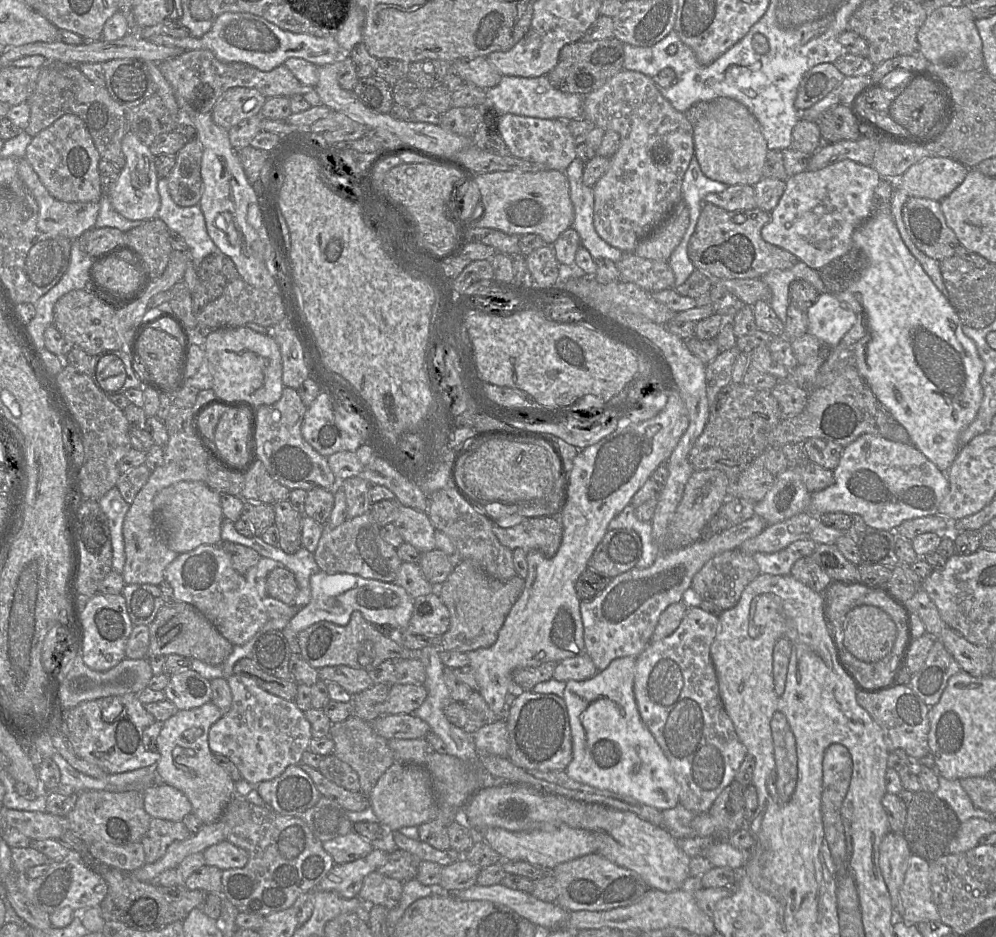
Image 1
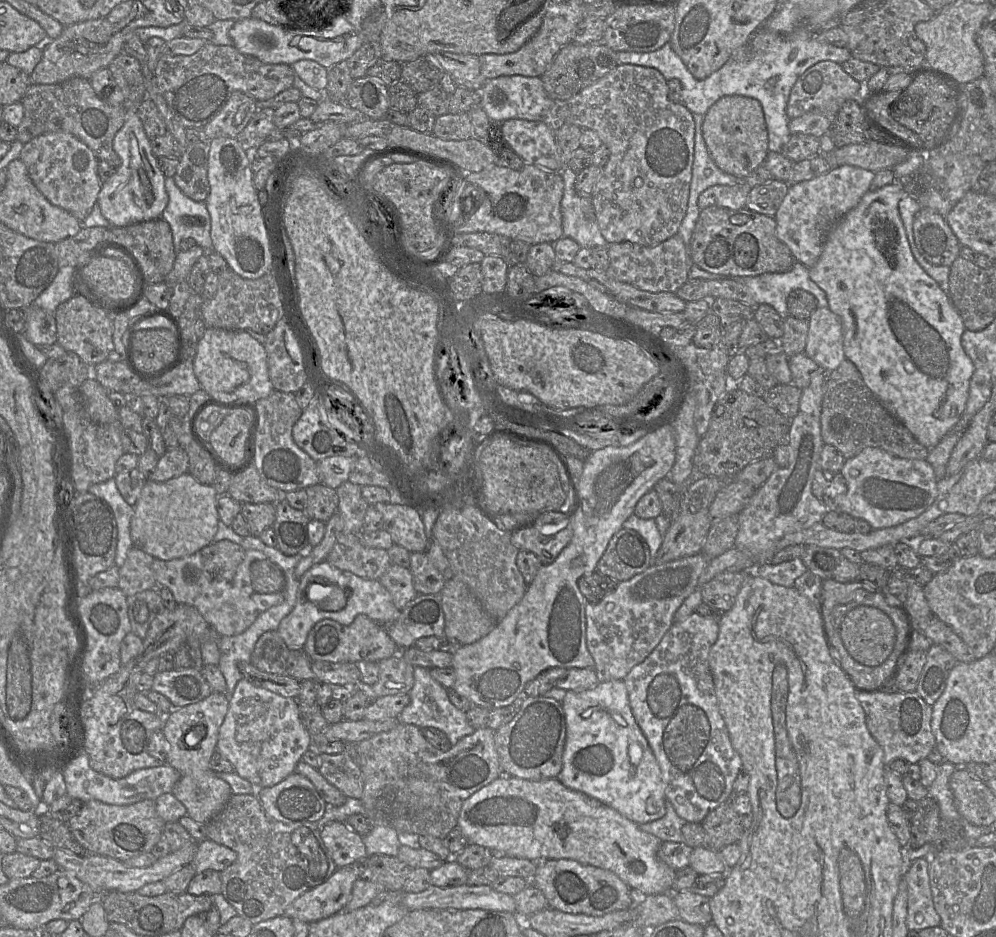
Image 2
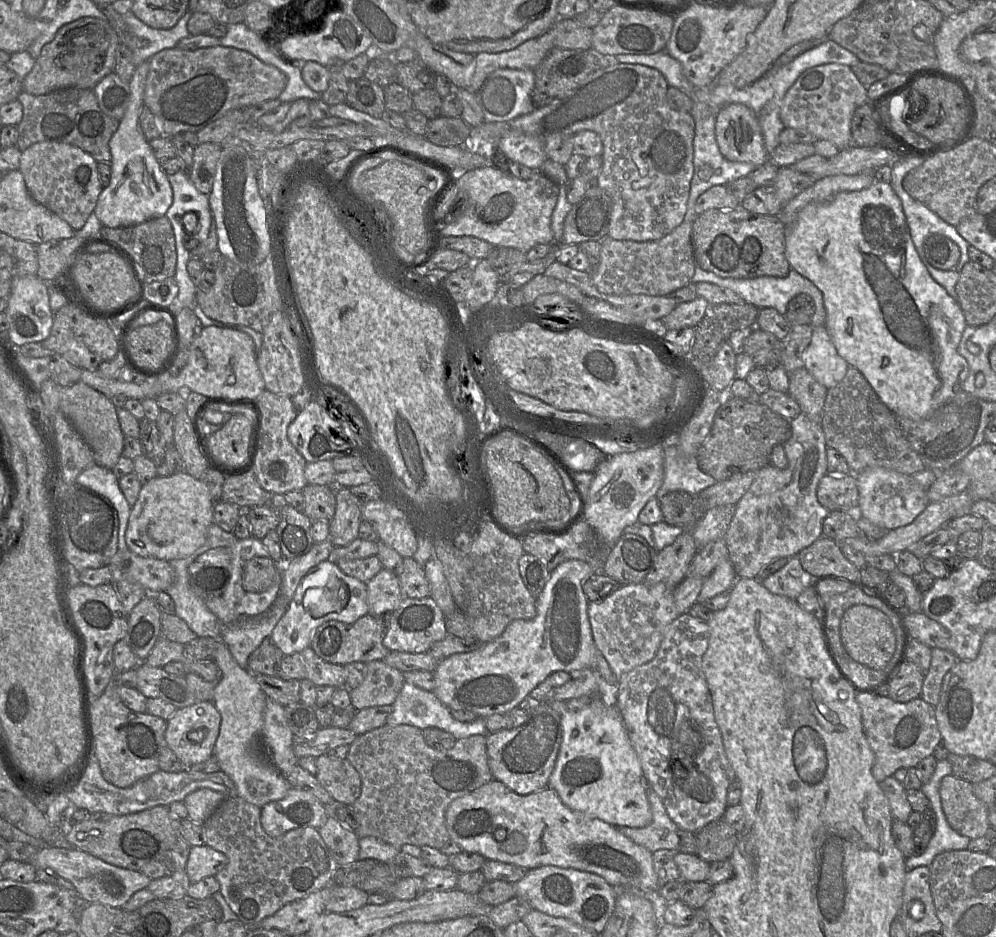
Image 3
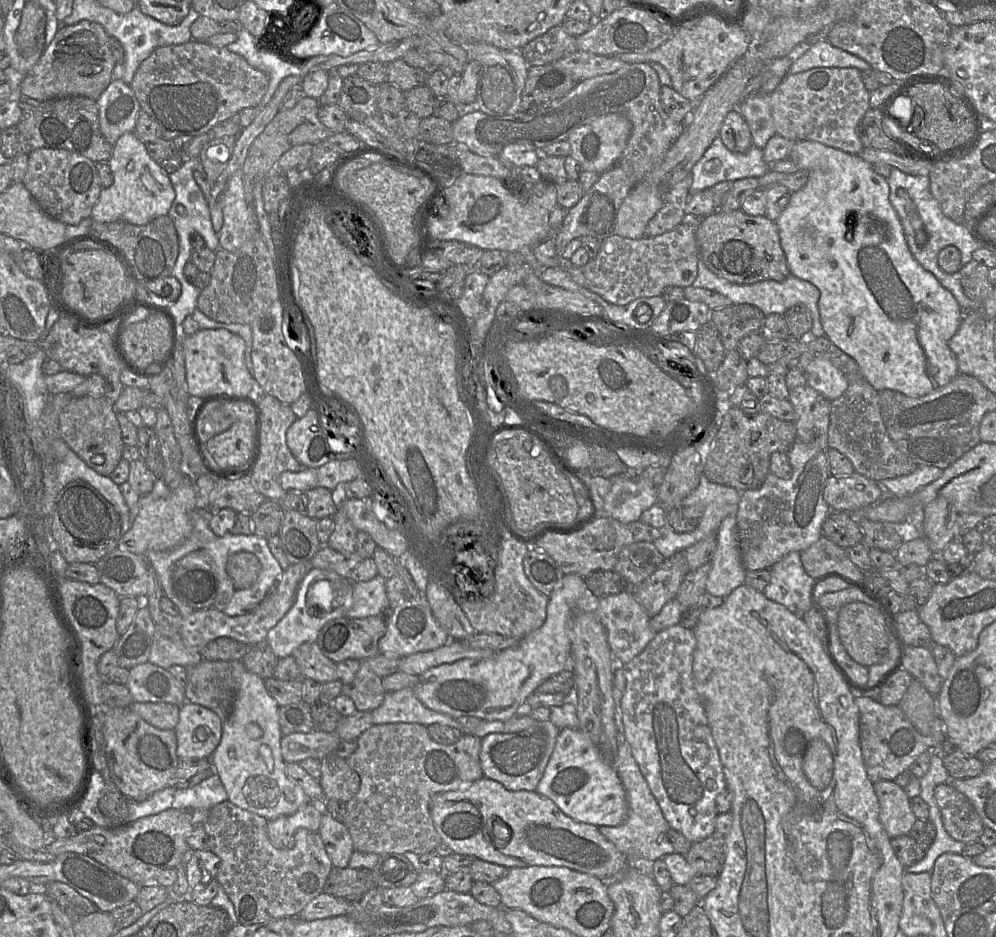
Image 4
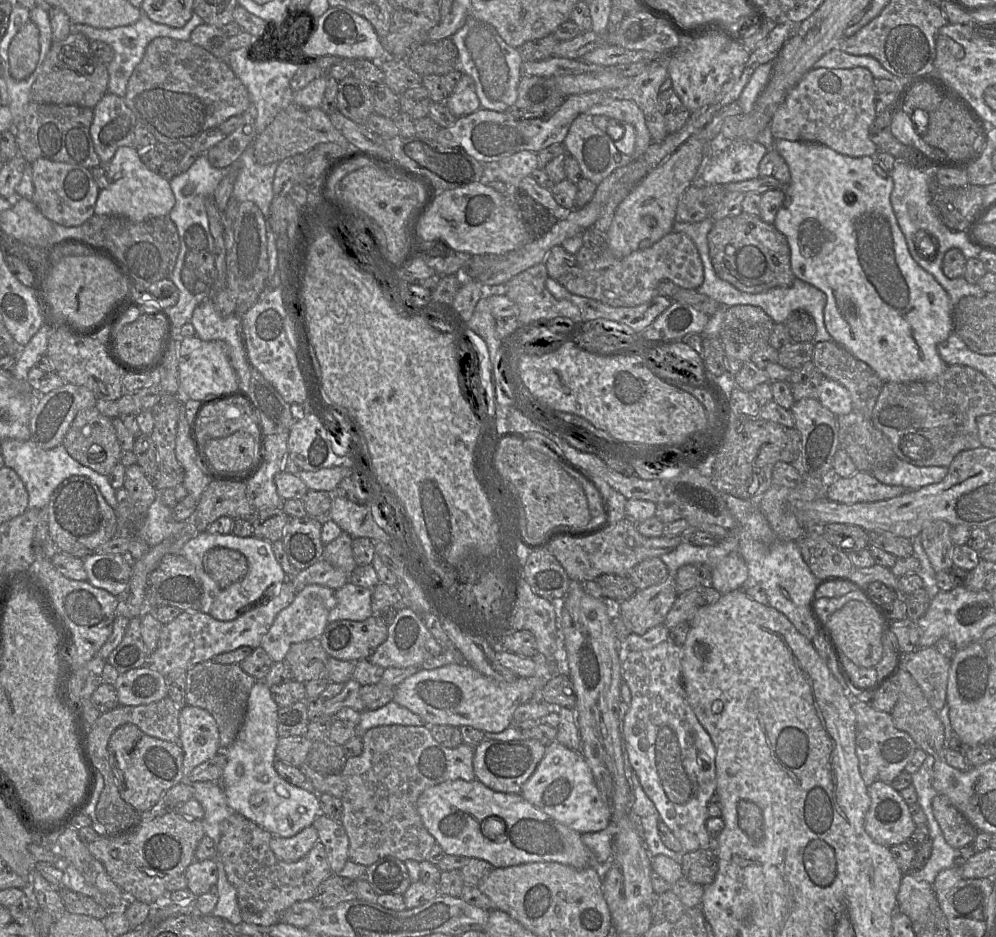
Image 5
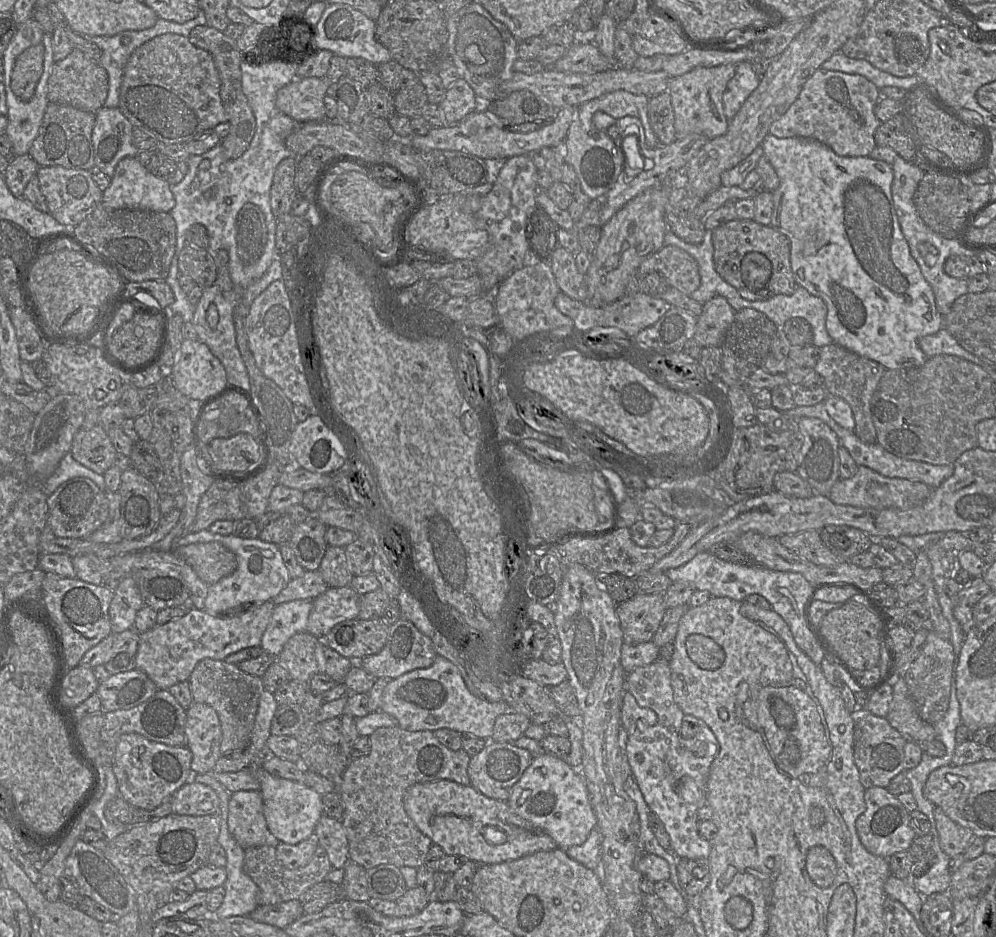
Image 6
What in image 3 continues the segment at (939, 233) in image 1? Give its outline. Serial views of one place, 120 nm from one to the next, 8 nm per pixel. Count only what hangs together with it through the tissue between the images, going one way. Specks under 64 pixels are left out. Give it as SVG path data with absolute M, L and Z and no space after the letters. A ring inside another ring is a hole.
M931 234L924 242L927 261L942 271L955 270L960 259L960 249L956 243L941 234Z

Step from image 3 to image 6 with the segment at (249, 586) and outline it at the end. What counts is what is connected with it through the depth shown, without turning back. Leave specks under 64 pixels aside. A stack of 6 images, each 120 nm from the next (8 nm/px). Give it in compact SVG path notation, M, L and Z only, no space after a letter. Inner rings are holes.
M218 542L194 543L174 548L173 552L190 565L198 577L209 586L232 575L238 568L238 560L235 553Z

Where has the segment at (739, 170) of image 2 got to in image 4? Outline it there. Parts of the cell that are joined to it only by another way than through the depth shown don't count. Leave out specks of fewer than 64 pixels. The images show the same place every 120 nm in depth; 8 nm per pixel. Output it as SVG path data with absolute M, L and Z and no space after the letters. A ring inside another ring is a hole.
M737 109L731 110L725 117L719 137L724 145L735 153L745 153L753 145L749 126Z

